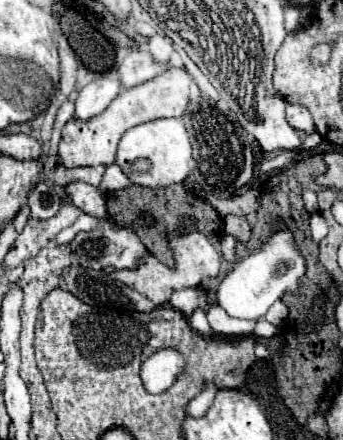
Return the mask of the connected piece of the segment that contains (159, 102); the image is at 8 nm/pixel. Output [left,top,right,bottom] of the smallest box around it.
[55,69,197,167]

